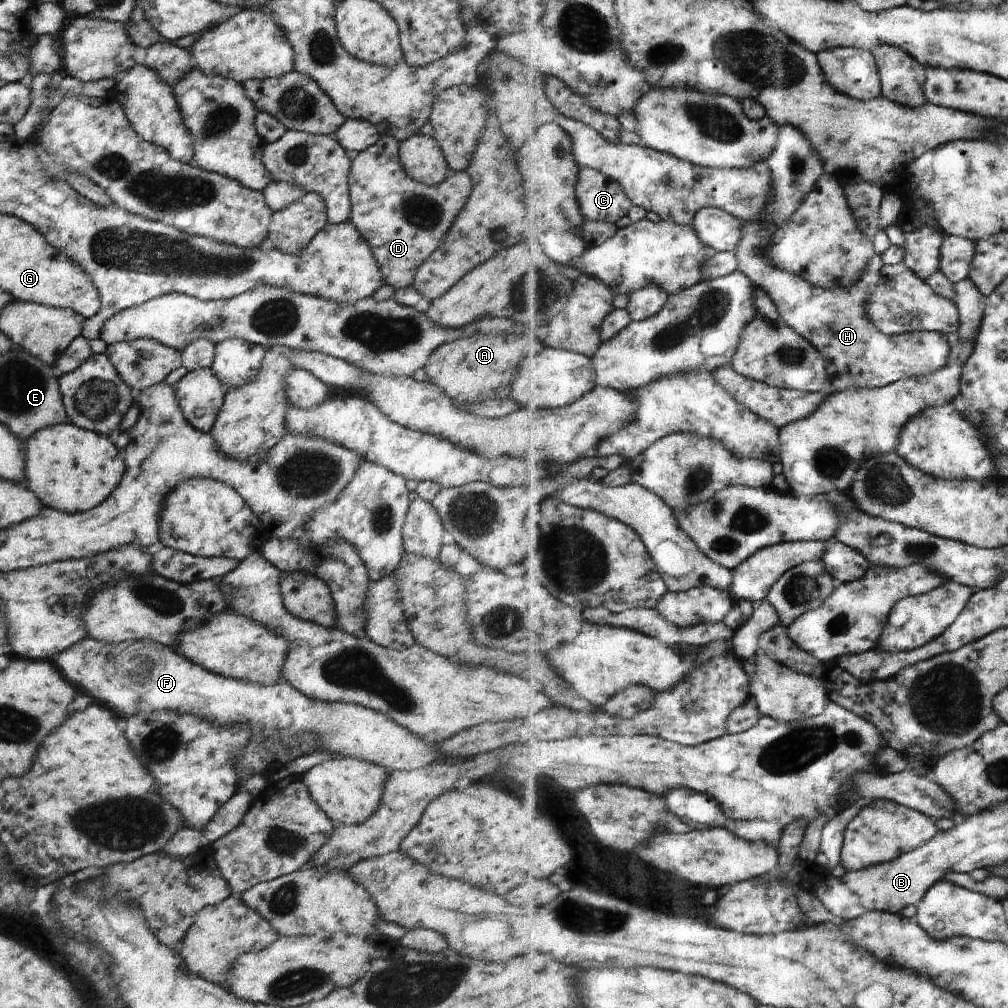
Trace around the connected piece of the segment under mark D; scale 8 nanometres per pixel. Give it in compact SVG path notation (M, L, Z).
M388 134L380 135L378 142L359 152L351 160L347 183L351 202L349 221L372 249L376 266L385 284L395 289L402 289L412 286L416 269L442 244L456 216L468 202L472 192L472 180L464 171L452 172L440 184L430 186L422 184L404 172L402 164L398 162L398 148L400 148L399 140Z

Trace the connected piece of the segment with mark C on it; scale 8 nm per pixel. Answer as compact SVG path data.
M596 168L581 169L577 190L580 212L594 222L618 222L635 205L620 182Z

